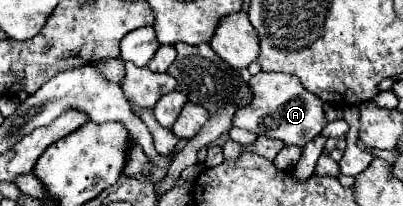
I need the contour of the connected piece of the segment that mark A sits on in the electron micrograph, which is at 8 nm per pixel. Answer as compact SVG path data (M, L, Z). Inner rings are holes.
M259 72L249 80L249 86L255 98L247 106L237 110L233 126L249 130L253 134L263 134L267 138L277 138L285 144L295 144L295 146L305 146L323 130L323 126L327 126L321 98L307 92L299 82L299 78L291 74Z

